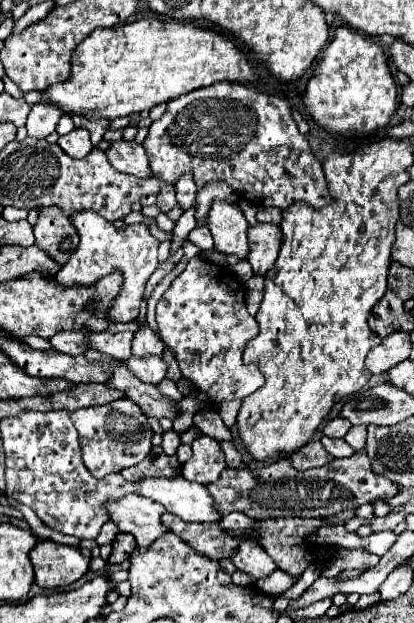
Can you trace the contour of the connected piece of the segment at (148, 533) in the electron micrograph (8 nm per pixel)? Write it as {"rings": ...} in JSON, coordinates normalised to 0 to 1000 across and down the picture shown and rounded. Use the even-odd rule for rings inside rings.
{"rings":[[[307,791],[278,804],[258,804],[254,820],[263,823],[263,833],[283,839],[287,852],[326,859],[341,881],[355,881],[365,868],[403,852],[389,839],[399,814],[336,791]]]}

